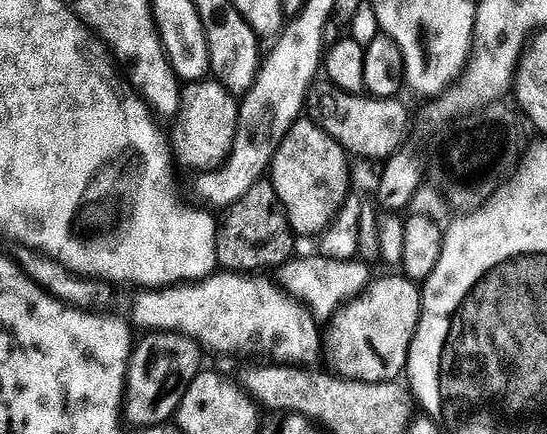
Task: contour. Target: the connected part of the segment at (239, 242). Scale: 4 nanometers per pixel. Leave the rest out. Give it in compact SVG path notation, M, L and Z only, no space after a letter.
M272 180L257 181L224 215L225 222L220 222L217 231L217 264L222 270L277 271L293 260L295 234Z

